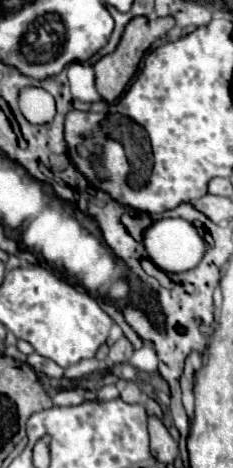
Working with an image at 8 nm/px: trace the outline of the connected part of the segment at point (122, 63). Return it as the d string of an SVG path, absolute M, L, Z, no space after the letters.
M137 16L137 18L133 18L133 20L127 24L127 28L125 28L125 32L123 32L123 36L121 36L119 46L115 48L115 52L103 56L103 58L93 66L93 68L95 68L97 92L101 94L101 98L103 98L105 102L111 104L111 102L115 102L115 100L123 94L125 86L127 86L129 80L133 78L133 74L135 74L135 70L137 70L143 54L147 52L147 48L149 48L157 38L165 36L165 34L173 28L173 24L175 24L175 20L173 20L171 16L155 18L155 30L153 30L153 26L151 26L149 18L145 18L145 16Z

